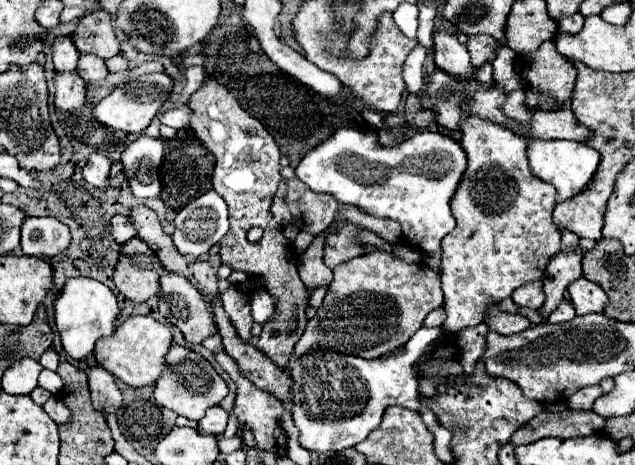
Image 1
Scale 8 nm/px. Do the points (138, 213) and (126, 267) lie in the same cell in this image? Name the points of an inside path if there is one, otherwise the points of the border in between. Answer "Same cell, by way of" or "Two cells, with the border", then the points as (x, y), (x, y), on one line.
Two cells, with the border (137, 236), (142, 241), (145, 241), (146, 245), (154, 251), (165, 270)

